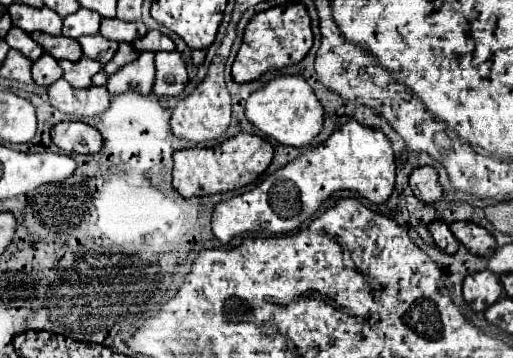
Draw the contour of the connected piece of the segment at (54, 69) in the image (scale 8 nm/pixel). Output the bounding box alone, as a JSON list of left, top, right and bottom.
[33,54,63,86]

